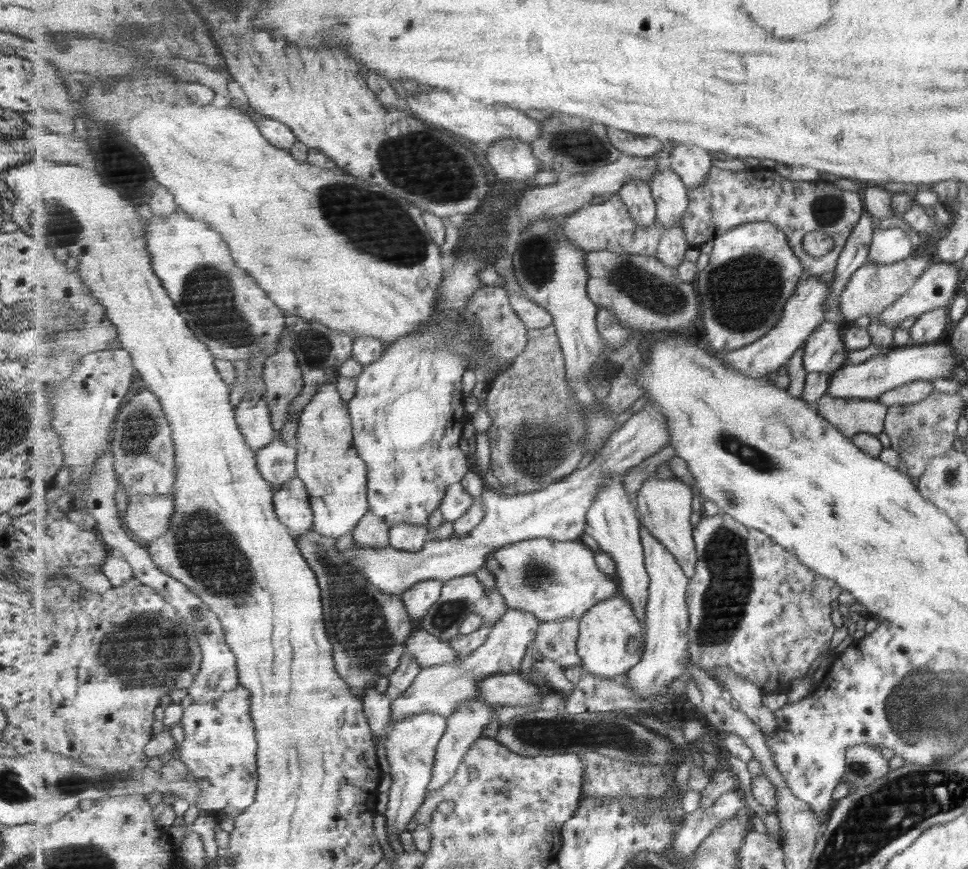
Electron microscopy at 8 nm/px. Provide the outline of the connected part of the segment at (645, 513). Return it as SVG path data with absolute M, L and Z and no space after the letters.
M651 477L638 492L638 507L641 511L640 522L649 528L679 561L688 577L693 577L697 572L698 552L694 539L694 528L691 524L693 514L693 495L696 493L694 486L685 484L676 478Z

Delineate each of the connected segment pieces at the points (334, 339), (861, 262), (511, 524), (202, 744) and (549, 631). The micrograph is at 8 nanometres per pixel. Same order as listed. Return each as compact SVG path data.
M295 317L293 323L295 324L295 330L289 332L287 336L294 344L291 350L295 352L295 356L299 360L299 366L303 369L305 385L303 385L303 392L294 400L288 421L282 430L281 440L285 442L296 438L300 416L304 408L308 406L317 391L324 387L325 383L340 375L340 368L343 363L353 358L352 352L354 349L354 338L346 332L333 330L316 320L307 320L302 317Z
M868 210L864 211L860 223L853 229L853 235L849 237L848 244L838 260L834 271L835 282L832 283L832 291L828 296L829 310L825 314L826 321L839 316L839 300L843 291L849 285L853 275L868 263L875 230L871 216L872 214Z
M646 403L643 409L632 414L626 422L617 428L604 444L600 455L586 467L577 469L565 476L560 482L551 484L539 491L508 496L493 488L487 488L477 500L484 504L485 519L465 538L452 536L449 539L429 540L421 552L387 548L371 548L364 545L353 545L345 550L353 565L366 579L390 595L403 595L417 583L426 580L448 580L460 576L476 574L484 568L488 556L508 544L520 543L532 538L549 538L559 541L579 540L588 526L588 512L596 501L597 495L604 488L608 478L625 476L627 470L639 466L653 454L661 452L671 440L668 431L668 420L660 409Z
M240 684L235 690L226 692L219 700L197 705L194 703L184 709L181 720L184 740L177 746L179 760L183 762L189 772L199 782L199 808L204 813L222 811L228 817L235 819L243 814L255 802L260 775L258 772L258 743L256 726L252 718L252 692Z
M567 619L557 622L541 623L536 635L536 650L547 661L557 663L563 669L582 664L578 653L578 638L580 635L580 621Z

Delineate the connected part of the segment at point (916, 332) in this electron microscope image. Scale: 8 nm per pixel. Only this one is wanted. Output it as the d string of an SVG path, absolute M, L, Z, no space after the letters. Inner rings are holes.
M943 307L922 313L908 329L911 343L914 345L929 344L941 338L941 334L945 332L945 324L947 324L945 318L947 314Z

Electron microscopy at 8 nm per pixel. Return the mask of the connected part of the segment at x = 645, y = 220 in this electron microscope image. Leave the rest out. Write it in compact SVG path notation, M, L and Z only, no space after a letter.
M629 181L624 184L619 194L638 225L648 227L657 222L658 208L652 195L650 181Z

